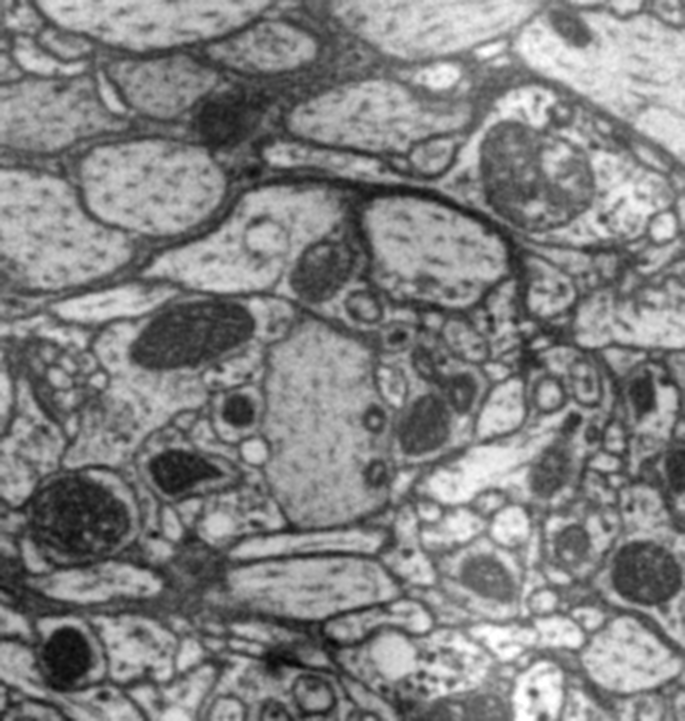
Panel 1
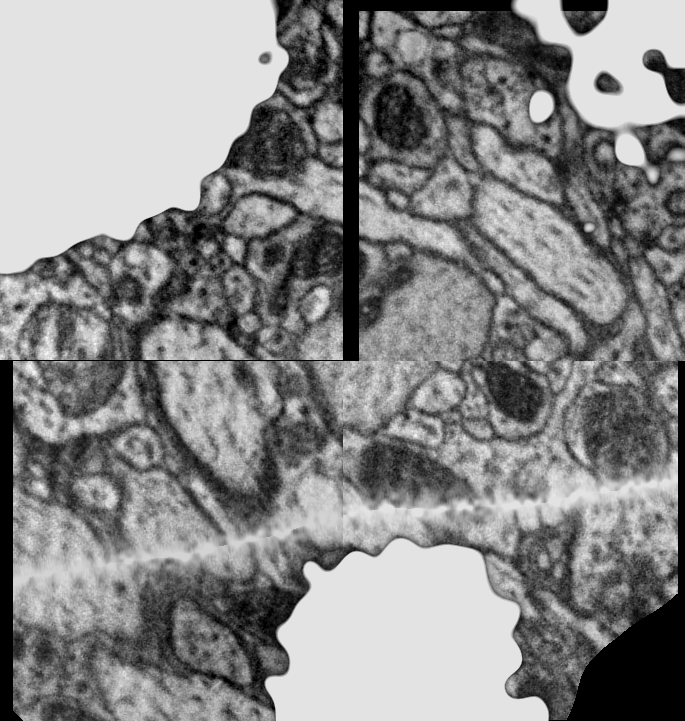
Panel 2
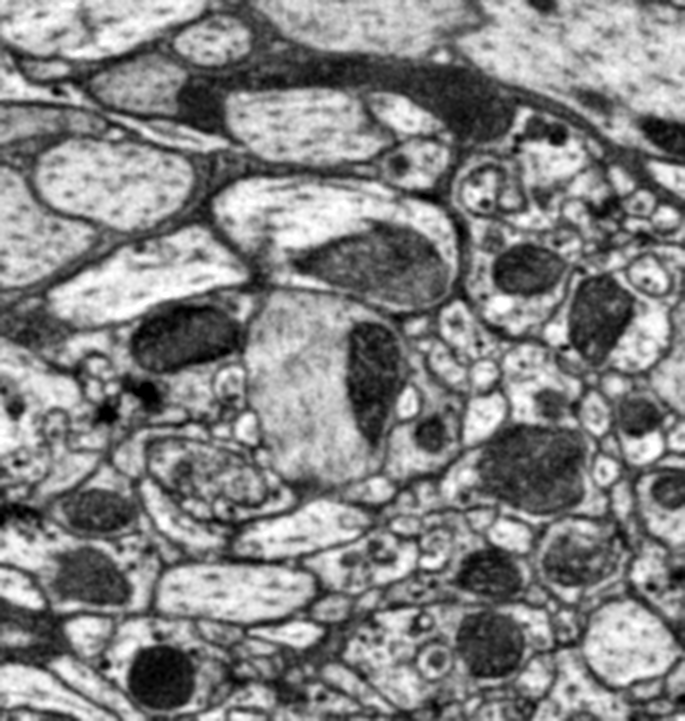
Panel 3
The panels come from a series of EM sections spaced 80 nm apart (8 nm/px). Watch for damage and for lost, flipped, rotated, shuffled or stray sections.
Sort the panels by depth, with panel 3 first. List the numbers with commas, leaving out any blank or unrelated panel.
3, 2, 1

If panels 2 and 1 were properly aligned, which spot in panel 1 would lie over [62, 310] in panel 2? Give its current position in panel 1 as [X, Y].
[571, 206]

